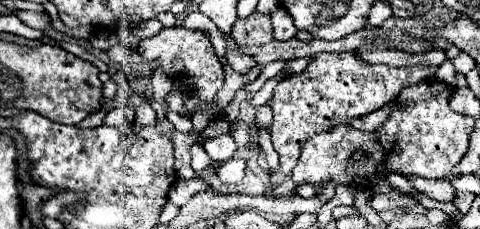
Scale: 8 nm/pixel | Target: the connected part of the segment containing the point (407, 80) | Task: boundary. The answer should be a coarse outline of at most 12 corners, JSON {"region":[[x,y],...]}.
{"region":[[321,52],[273,92],[271,140],[290,176],[301,140],[393,102],[435,66]]}

